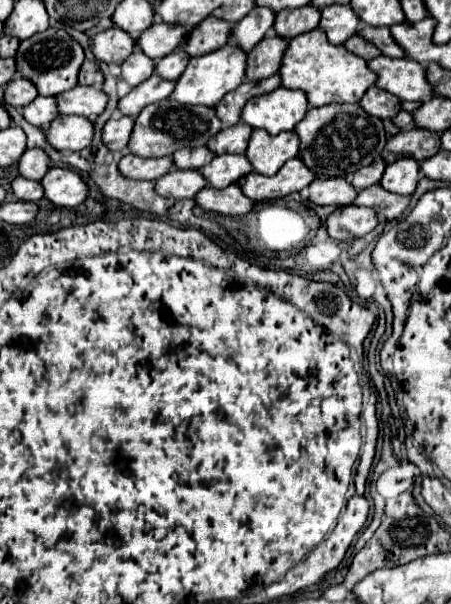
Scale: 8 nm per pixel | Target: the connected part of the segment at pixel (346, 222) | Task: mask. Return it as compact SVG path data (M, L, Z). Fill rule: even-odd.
M357 205L337 207L325 221L327 233L335 241L353 241L357 237L363 237L373 231L377 223L379 219L373 209Z

